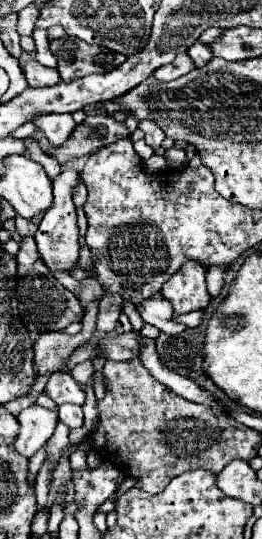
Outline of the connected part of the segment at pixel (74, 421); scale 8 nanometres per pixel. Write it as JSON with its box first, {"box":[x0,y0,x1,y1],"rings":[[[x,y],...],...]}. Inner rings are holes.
{"box":[58,404,84,428],"rings":[[[62,404],[58,410],[58,416],[68,428],[78,428],[84,424],[82,406],[76,406],[76,404]]]}

